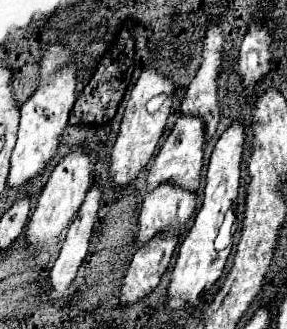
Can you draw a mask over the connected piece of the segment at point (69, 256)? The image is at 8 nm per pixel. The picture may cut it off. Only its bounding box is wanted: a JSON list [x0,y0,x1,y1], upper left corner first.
[49,185,101,301]

